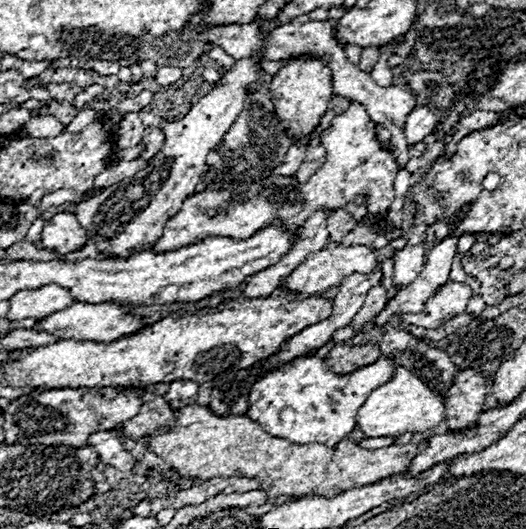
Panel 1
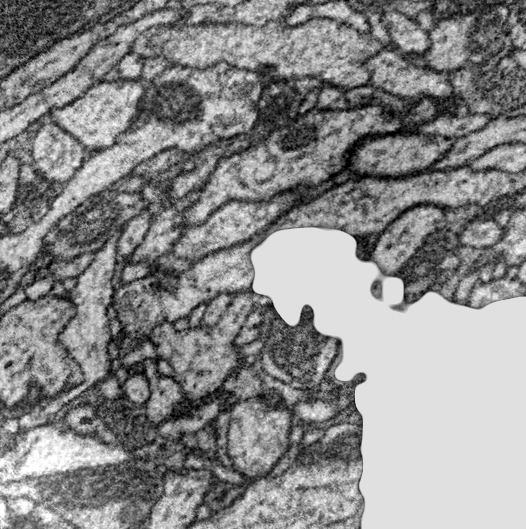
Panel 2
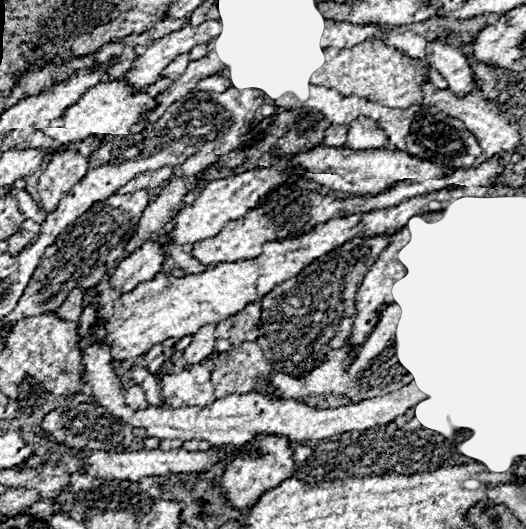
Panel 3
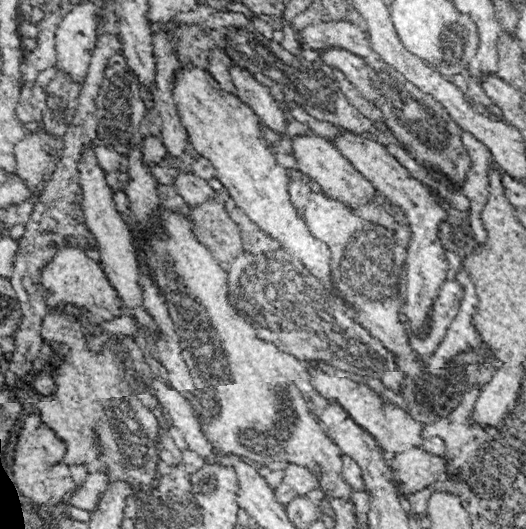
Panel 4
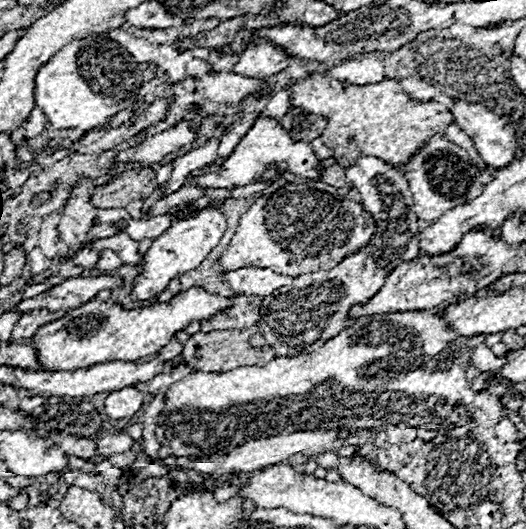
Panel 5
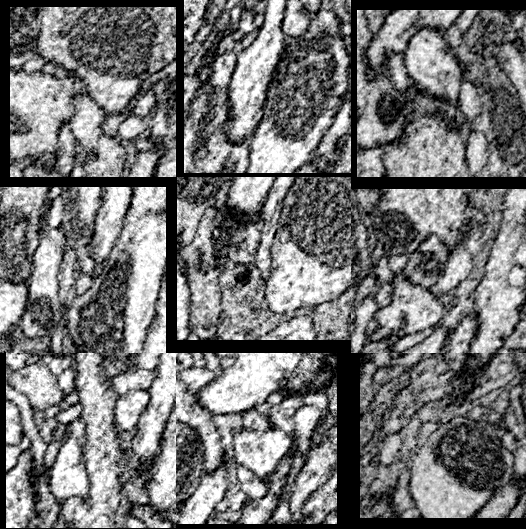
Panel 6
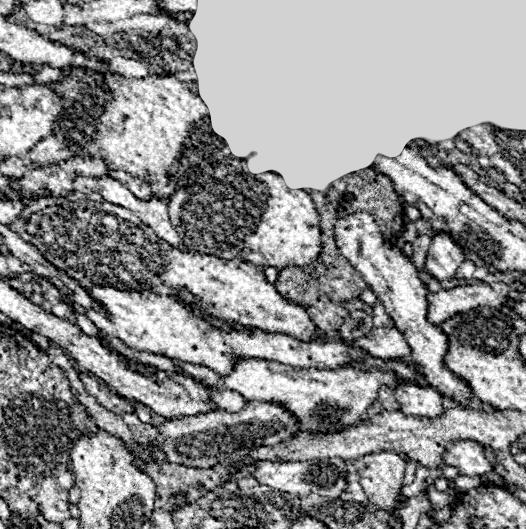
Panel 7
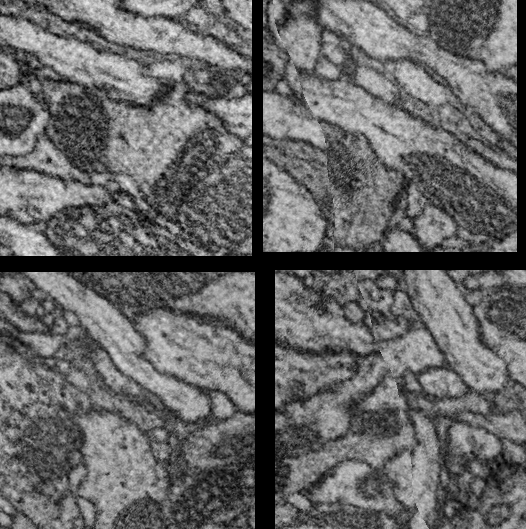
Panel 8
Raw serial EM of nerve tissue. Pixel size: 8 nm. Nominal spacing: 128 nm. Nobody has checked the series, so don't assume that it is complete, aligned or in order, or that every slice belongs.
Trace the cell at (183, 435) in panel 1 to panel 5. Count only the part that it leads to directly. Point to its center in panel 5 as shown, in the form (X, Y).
(377, 121)

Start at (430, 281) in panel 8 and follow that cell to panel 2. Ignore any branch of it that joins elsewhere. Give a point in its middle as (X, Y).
(314, 147)

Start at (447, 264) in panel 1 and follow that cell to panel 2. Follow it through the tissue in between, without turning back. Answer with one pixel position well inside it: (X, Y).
(86, 337)

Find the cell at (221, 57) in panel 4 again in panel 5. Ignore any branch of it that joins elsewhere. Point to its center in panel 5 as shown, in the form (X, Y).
(28, 324)

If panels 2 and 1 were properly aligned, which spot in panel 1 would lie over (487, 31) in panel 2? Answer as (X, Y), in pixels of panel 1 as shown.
(21, 431)

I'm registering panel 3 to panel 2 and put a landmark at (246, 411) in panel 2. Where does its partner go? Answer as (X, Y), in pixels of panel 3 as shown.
(244, 423)

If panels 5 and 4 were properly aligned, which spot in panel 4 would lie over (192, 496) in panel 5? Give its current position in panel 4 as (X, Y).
(86, 268)

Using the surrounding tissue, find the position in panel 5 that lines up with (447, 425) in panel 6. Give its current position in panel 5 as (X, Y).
(128, 92)

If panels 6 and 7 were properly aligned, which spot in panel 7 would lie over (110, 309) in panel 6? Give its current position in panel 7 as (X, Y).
(303, 406)

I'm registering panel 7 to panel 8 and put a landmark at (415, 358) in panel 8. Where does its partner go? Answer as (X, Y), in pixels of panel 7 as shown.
(393, 379)

